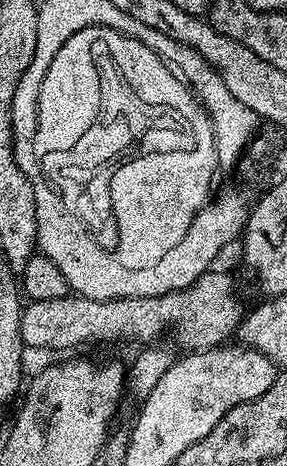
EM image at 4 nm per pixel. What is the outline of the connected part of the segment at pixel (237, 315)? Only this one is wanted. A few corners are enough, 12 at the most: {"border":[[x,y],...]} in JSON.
{"border":[[229,274],[159,298],[29,302],[26,347],[228,343],[243,309]]}

